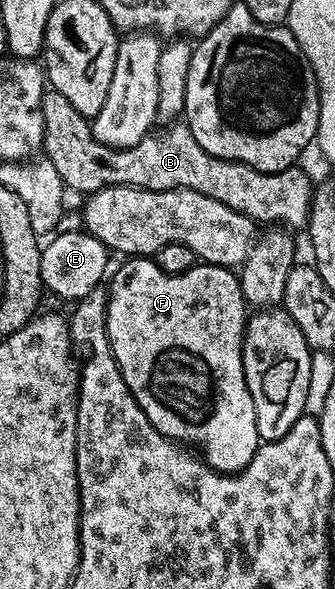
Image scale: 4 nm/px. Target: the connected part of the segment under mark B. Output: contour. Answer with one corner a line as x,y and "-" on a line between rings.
55,90
45,91
42,98
42,118
44,119
44,143
42,145
43,155
58,170
65,189
83,194
91,194
100,191
101,188
113,188
115,184
124,184
127,188
149,188
155,192
170,190
171,188
189,188
198,190
198,194
206,194
226,206
230,210
238,210
246,214
251,220
263,222
268,226
283,226
288,230
303,229
308,223
308,211
312,205
314,187
312,180
300,169
300,166
293,166
281,172
259,172
245,164
239,164
233,160
219,160
216,156
206,154
198,142
194,142
194,134
190,134
187,123
172,122
167,125
165,132
153,131
138,146
129,148
111,148
98,138
94,138
89,117
78,114
66,98

